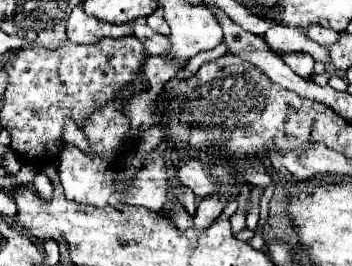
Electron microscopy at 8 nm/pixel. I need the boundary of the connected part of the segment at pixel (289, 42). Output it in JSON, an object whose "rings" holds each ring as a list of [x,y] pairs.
{"rings":[[[274,25],[270,27],[264,35],[260,35],[268,47],[278,53],[278,55],[288,55],[288,53],[308,53],[314,57],[314,61],[320,63],[330,63],[328,57],[328,47],[322,43],[316,43],[306,35],[304,29],[300,27],[284,27],[284,25]]]}

